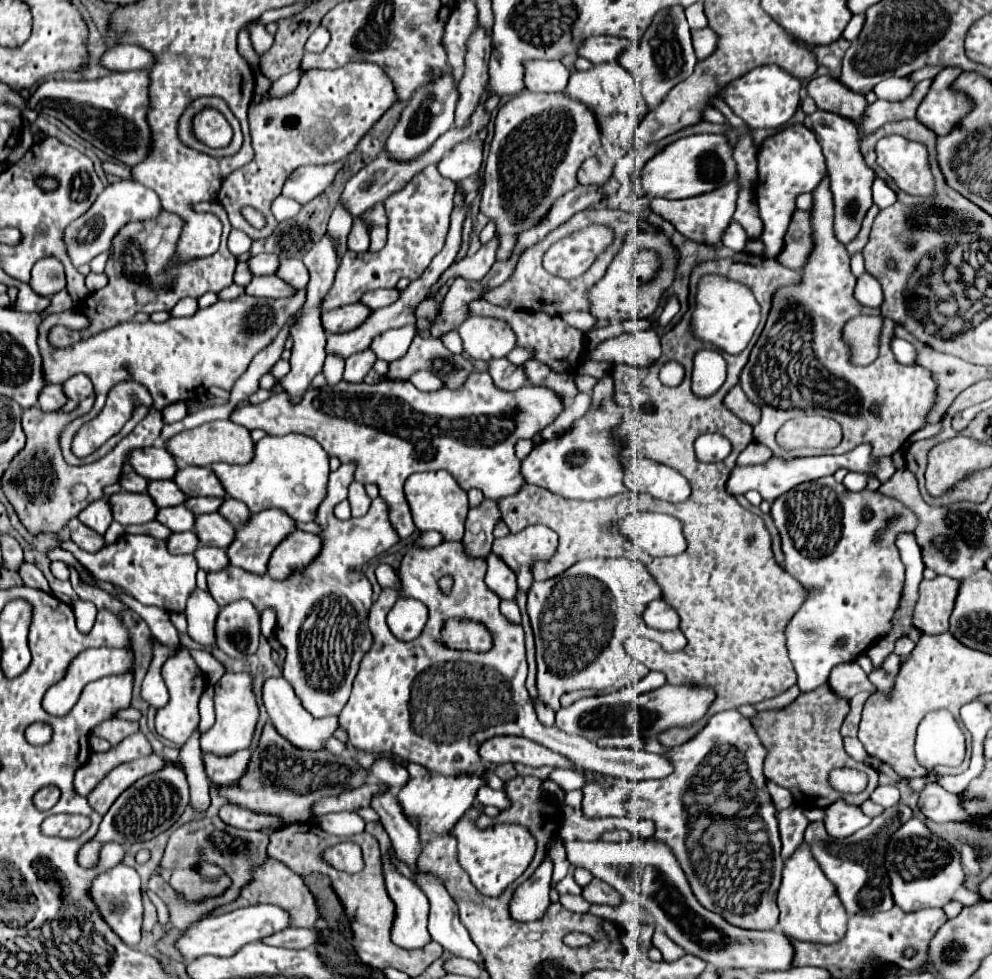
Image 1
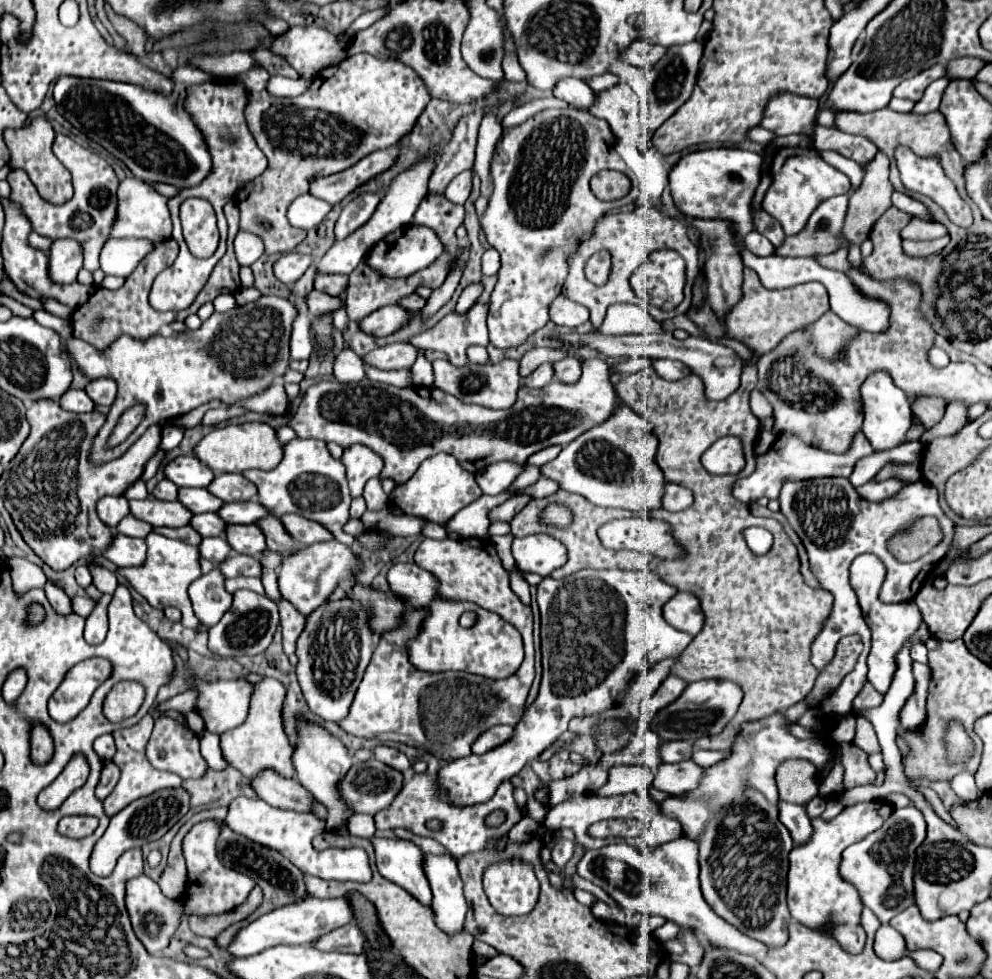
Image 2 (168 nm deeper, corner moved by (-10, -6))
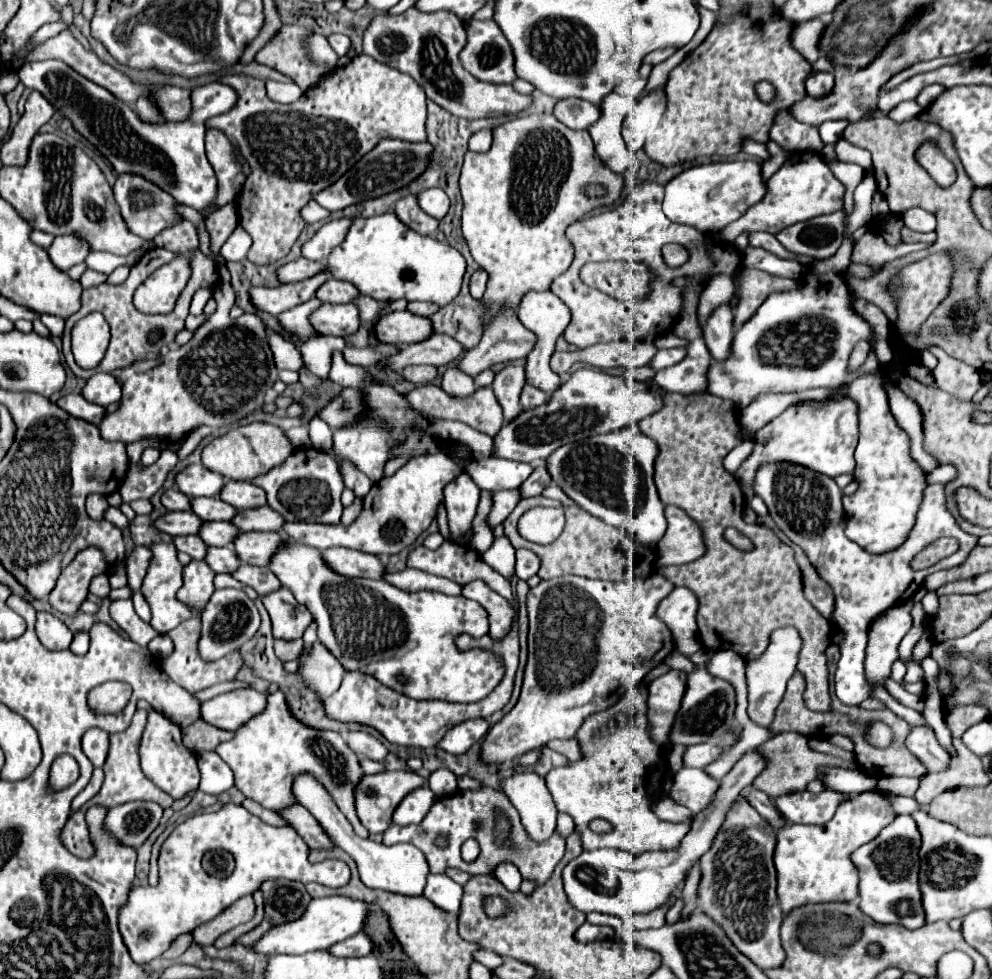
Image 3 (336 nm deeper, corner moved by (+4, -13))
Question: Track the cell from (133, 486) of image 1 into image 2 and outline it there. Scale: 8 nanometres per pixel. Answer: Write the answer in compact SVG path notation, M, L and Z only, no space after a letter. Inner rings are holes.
M164 479L164 481L160 481L160 483L154 487L152 497L162 499L162 501L176 501L176 491L178 491L178 487L176 487L172 481Z

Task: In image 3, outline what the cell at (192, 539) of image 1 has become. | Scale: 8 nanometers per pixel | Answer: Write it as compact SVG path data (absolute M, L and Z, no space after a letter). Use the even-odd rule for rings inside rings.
M208 548L208 556L204 558L208 562L208 566L214 572L236 572L236 568L240 566L240 558L236 556L236 552L232 548Z

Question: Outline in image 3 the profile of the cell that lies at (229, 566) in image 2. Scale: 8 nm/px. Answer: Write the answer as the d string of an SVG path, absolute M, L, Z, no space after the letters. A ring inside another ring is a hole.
M242 564L232 576L242 584L252 586L258 592L258 596L266 596L282 586L270 568L256 568L250 564Z

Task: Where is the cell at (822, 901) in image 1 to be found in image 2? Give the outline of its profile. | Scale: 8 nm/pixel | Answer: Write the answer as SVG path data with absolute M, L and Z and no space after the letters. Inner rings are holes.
M880 799L880 801L858 803L858 805L846 807L840 815L836 815L830 821L814 819L812 839L806 845L794 847L790 853L790 871L788 871L790 915L798 923L810 929L830 933L848 953L860 953L864 949L866 933L860 925L860 913L862 913L860 897L856 889L850 883L846 883L838 873L840 855L848 845L862 841L872 831L880 829L890 813L892 813L890 803Z

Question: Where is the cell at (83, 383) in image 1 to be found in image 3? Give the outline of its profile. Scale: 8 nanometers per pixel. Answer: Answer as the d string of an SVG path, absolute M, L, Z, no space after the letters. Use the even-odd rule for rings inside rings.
M96 372L84 386L82 396L88 398L94 404L100 406L108 406L112 402L118 402L122 396L122 384L118 382L118 378L114 374L104 374L104 372Z

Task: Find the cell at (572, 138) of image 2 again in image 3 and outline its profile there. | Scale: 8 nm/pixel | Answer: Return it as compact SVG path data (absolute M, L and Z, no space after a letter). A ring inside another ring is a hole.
M530 114L530 116L518 116L518 118L512 118L496 128L492 128L492 146L486 154L474 154L474 152L466 152L466 158L464 158L464 166L462 166L462 176L460 176L460 190L462 190L462 198L464 198L464 210L462 210L462 234L470 246L470 252L474 256L474 260L488 272L490 280L488 280L488 286L486 286L486 292L484 292L484 302L490 304L490 312L494 310L496 304L508 304L512 308L516 308L520 304L520 298L524 296L524 292L528 290L546 290L550 288L550 284L554 282L554 278L558 274L562 274L570 262L572 262L572 256L574 256L574 250L572 250L572 244L566 240L564 236L564 228L570 226L572 222L576 222L580 216L584 216L586 212L590 212L592 208L596 206L604 206L604 204L612 204L620 192L622 192L622 186L624 186L624 176L618 176L614 172L610 172L608 168L604 168L600 164L600 160L596 160L594 156L594 144L592 144L592 138L586 130L570 130L568 126L564 126L562 122L558 122L552 114ZM588 184L598 184L598 186L604 186L606 194L600 198L600 196L586 196L584 192L584 186Z

